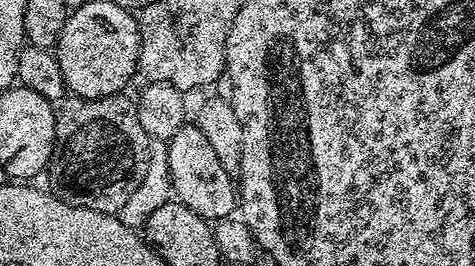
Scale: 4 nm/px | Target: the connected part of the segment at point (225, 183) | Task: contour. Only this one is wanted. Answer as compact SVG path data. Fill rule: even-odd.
M212 143L207 145L167 144L167 155L171 187L173 196L177 200L211 223L220 222L235 212L235 178L228 171L224 171L224 163L220 163Z

